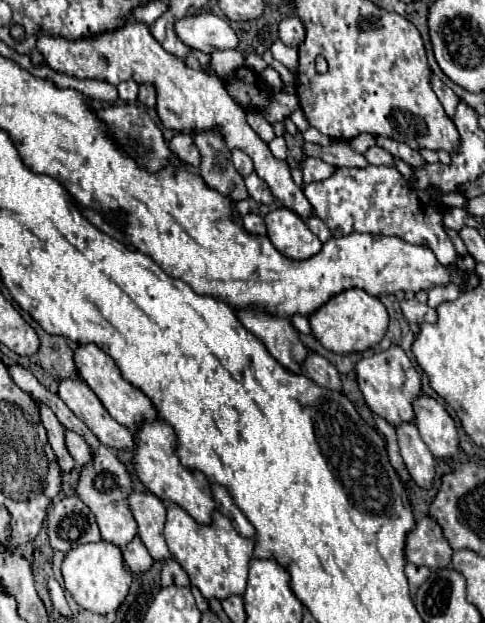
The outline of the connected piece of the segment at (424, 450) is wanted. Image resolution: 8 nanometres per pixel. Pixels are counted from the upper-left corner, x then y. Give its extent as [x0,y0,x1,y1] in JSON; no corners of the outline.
[397,423,435,489]

